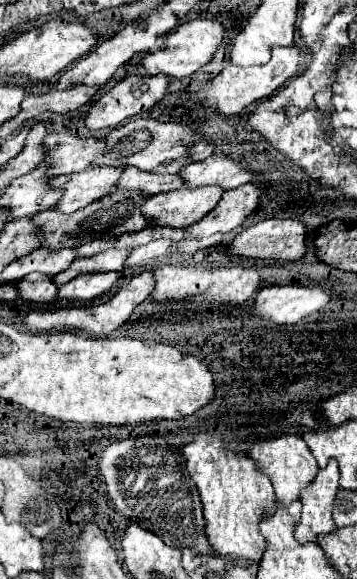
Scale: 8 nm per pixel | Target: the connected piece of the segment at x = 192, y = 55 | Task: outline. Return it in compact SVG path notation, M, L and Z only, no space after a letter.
M197 18L191 22L185 22L175 30L169 32L167 42L161 50L147 54L143 58L143 66L147 70L147 74L165 74L171 78L183 78L183 76L191 76L193 72L197 72L201 66L205 66L207 62L213 60L215 52L219 50L223 38L225 38L225 26L217 20L209 20L209 18Z

